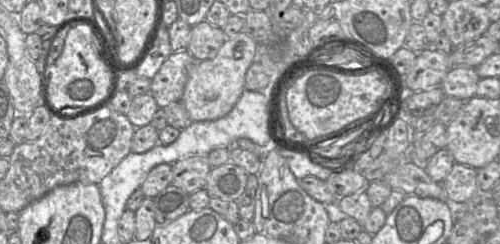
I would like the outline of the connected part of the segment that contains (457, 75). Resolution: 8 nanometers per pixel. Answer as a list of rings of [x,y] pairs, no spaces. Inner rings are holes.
[[[452,66],[439,85],[445,97],[467,101],[476,96],[480,77],[476,69],[468,66]]]

